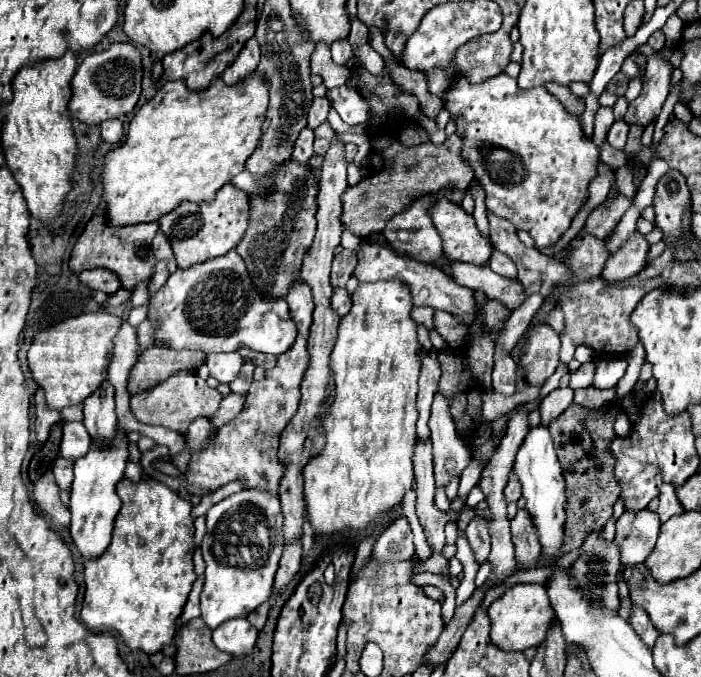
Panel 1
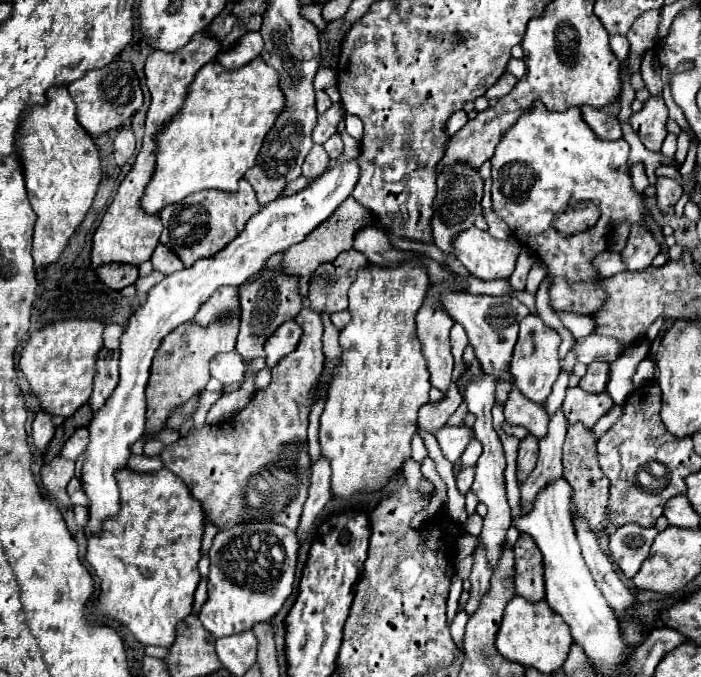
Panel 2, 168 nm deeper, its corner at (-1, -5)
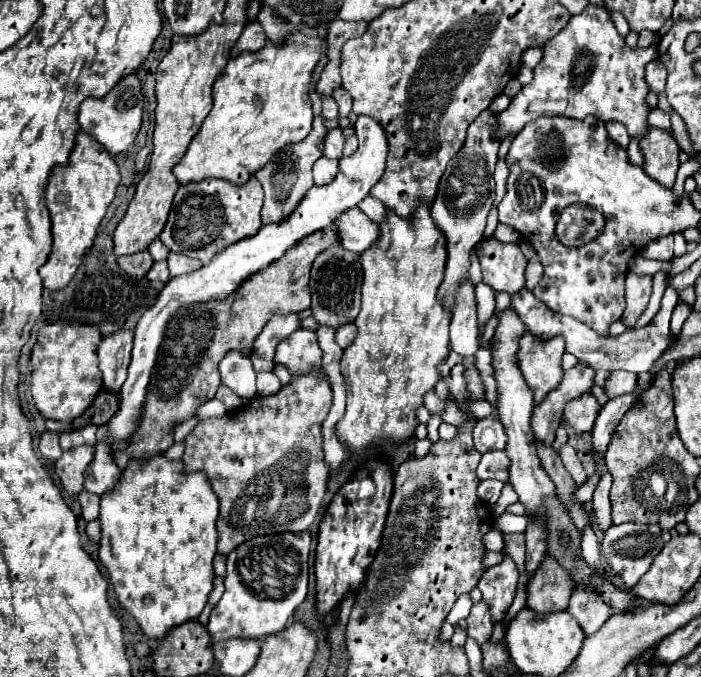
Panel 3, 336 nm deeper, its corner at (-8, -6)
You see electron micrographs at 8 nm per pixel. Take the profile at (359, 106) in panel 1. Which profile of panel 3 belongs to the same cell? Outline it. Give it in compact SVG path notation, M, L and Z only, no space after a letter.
M358 116L356 124L354 124L354 130L356 130L356 136L360 140L360 146L350 158L340 160L340 172L330 184L312 186L290 216L286 216L284 220L280 220L276 224L264 224L258 230L258 234L254 234L250 238L242 238L240 242L224 248L222 252L218 252L212 258L212 262L208 266L202 266L200 270L184 274L184 276L170 278L166 282L166 286L160 290L156 302L140 316L140 320L136 324L136 330L134 330L134 348L132 348L132 362L130 362L130 368L128 368L128 378L126 378L126 382L124 382L124 386L118 394L120 396L120 406L118 406L118 412L106 424L108 426L108 436L98 440L98 444L96 444L94 460L90 462L90 466L86 470L86 482L84 482L86 490L90 490L94 494L112 492L114 486L118 484L120 476L122 476L120 468L114 462L112 440L114 438L128 440L140 424L144 404L146 404L146 390L148 390L150 374L152 374L152 368L156 364L158 348L164 340L164 332L166 332L166 326L168 326L170 318L180 308L186 308L186 306L192 306L192 304L198 304L198 302L208 302L212 298L214 300L224 300L226 296L236 292L246 278L250 278L258 270L270 266L272 262L280 260L302 238L326 228L336 218L340 218L346 210L358 206L368 196L372 186L380 180L380 176L384 172L384 162L386 162L386 156L388 156L388 142L384 140L382 126L374 118Z

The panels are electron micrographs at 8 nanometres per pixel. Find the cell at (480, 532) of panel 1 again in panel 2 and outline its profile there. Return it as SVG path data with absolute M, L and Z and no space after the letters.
M479 541L479 547L475 549L475 553L473 553L473 559L475 559L475 563L473 563L473 571L471 571L471 577L469 577L471 597L469 597L469 601L465 605L465 613L469 617L477 611L477 605L481 603L481 597L489 591L489 579L491 579L491 569L487 565L485 549L483 549L481 541Z

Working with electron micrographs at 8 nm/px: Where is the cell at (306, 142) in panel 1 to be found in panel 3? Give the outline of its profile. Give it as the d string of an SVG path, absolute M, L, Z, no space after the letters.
M326 156L318 158L314 164L314 182L318 186L332 182L332 176L336 176L338 172L338 160L328 160Z

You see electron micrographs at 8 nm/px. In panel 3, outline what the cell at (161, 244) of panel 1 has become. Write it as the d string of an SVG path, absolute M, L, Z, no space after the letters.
M174 252L168 254L166 262L168 262L168 268L170 268L170 276L180 276L180 274L186 274L186 272L194 272L202 266L200 260L188 258L184 254L174 254Z

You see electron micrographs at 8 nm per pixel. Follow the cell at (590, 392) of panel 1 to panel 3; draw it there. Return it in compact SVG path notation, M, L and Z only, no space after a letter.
M586 392L568 402L568 406L564 410L566 424L572 426L576 432L590 432L594 428L600 408L602 408L600 402L590 392Z

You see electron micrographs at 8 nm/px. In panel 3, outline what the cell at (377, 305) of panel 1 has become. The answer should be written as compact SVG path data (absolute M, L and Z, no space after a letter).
M422 206L420 210L416 210L416 218L410 222L404 222L402 218L398 218L396 214L392 214L392 210L388 210L388 222L380 226L380 246L376 246L376 250L366 250L364 254L360 254L360 262L364 268L364 284L362 284L362 310L356 316L356 326L358 326L358 336L354 338L354 342L350 346L344 348L344 356L340 362L342 368L342 376L346 382L346 414L344 418L336 424L336 436L338 440L344 444L344 448L352 454L356 452L364 452L372 446L376 446L380 442L380 438L388 438L394 444L402 444L408 442L414 436L414 430L418 426L418 418L416 418L416 410L422 406L424 394L434 390L438 380L440 380L440 372L438 366L448 358L450 346L448 346L448 326L450 326L450 314L444 312L442 302L436 298L438 286L444 278L444 266L446 266L446 238L444 234L436 228L436 224L430 218L430 210L426 206Z

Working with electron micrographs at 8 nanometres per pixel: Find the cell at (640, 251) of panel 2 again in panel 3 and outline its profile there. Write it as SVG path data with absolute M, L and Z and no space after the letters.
M664 236L664 238L656 238L652 242L648 242L640 254L644 258L650 258L650 260L670 260L674 256L672 252L672 236Z

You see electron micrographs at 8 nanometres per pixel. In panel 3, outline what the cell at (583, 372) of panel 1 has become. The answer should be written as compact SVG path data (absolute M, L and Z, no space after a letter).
M610 372L608 380L606 380L606 386L604 386L604 394L608 398L614 398L614 396L620 396L620 394L626 394L628 390L634 390L636 386L636 374L628 374L628 372Z

